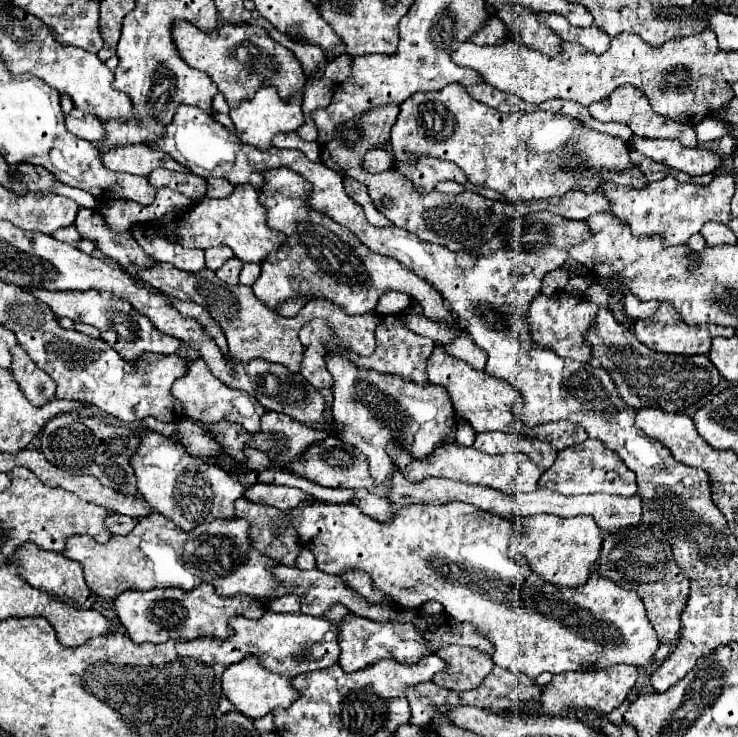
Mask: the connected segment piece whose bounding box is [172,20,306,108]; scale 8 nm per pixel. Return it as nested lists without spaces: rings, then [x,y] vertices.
[[[174,20],[172,40],[178,54],[190,68],[202,70],[214,80],[218,92],[226,98],[230,108],[236,108],[242,100],[254,98],[256,90],[262,86],[274,86],[280,92],[280,96],[288,100],[290,94],[300,92],[306,84],[306,76],[296,56],[282,44],[274,42],[264,28],[254,26],[250,22],[248,24],[226,22],[224,26],[212,32],[202,32],[186,20]]]

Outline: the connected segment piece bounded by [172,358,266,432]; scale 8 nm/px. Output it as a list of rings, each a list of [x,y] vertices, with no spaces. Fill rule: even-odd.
[[[202,358],[188,362],[186,374],[172,384],[172,396],[182,402],[184,414],[196,422],[206,424],[206,422],[218,422],[218,420],[226,418],[228,422],[240,424],[248,432],[260,430],[260,416],[266,412],[254,396],[250,396],[242,390],[232,390],[232,388],[224,386],[218,378],[214,378],[210,374],[210,370],[206,368],[206,362],[202,362]]]

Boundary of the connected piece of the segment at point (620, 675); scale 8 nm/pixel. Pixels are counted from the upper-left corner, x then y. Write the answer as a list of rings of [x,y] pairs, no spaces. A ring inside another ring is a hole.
[[[618,664],[618,666],[608,666],[608,668],[602,668],[602,670],[590,670],[590,672],[566,672],[566,674],[556,674],[554,680],[550,682],[548,690],[550,692],[544,692],[544,706],[550,710],[550,712],[566,712],[570,708],[596,708],[598,712],[604,712],[608,714],[610,710],[618,708],[626,696],[630,694],[632,686],[636,684],[640,672],[636,666],[624,666],[624,664]]]

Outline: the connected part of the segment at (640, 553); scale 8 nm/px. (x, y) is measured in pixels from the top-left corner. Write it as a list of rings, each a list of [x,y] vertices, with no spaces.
[[[636,524],[620,532],[606,534],[596,574],[624,586],[626,590],[638,592],[646,606],[646,616],[656,630],[660,644],[672,644],[680,632],[680,614],[690,592],[690,578],[682,574],[680,566],[672,558],[668,538],[656,524]]]

